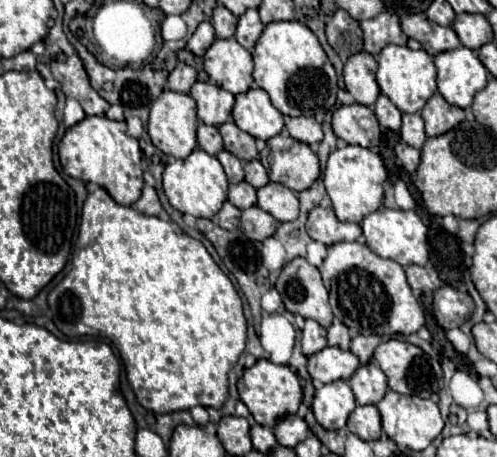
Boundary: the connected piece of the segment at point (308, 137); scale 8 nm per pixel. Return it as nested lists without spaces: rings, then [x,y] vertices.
[[[298,116],[298,118],[286,118],[286,128],[292,138],[302,140],[306,144],[316,144],[322,140],[322,124],[318,124],[310,116]]]

